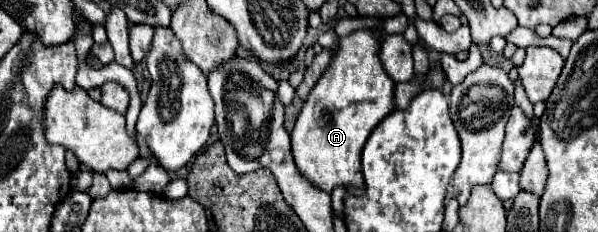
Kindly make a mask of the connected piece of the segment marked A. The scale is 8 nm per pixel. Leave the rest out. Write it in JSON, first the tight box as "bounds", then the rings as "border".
{"bounds":[291,29,395,193],"border":[[[359,29],[349,33],[347,37],[341,37],[335,55],[331,59],[331,65],[325,69],[317,85],[311,89],[297,117],[297,123],[291,131],[295,165],[315,187],[323,189],[325,193],[331,193],[337,185],[353,185],[353,187],[363,185],[363,175],[361,175],[363,145],[371,135],[371,131],[375,129],[375,125],[379,125],[379,121],[385,119],[395,109],[393,103],[395,81],[383,69],[379,53],[381,53],[381,39],[371,29]]]}

